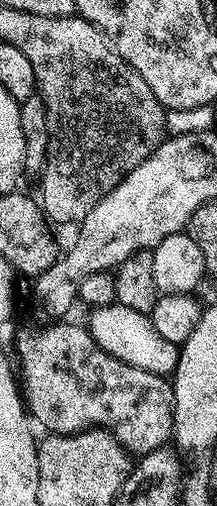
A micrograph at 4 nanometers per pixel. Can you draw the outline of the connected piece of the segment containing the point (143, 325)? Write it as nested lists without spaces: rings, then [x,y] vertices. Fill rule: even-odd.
[[[114,302],[109,308],[96,309],[92,316],[91,335],[103,351],[119,358],[119,362],[127,362],[127,366],[139,366],[139,370],[172,377],[177,369],[178,345],[163,339],[146,313]]]

